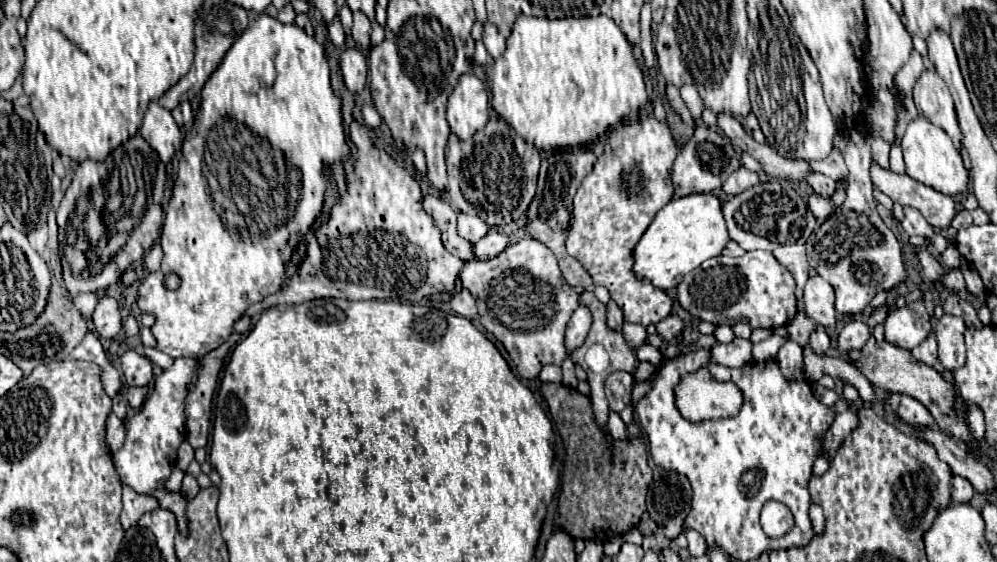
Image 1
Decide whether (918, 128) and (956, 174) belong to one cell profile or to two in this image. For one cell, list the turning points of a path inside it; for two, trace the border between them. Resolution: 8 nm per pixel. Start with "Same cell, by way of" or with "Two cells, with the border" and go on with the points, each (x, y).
Same cell, by way of (930, 154)

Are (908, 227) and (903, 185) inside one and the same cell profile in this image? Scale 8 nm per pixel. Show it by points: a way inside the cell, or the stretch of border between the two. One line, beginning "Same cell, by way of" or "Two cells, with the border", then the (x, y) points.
Two cells, with the border (903, 206), (909, 206), (918, 209), (921, 212), (921, 215), (925, 217), (925, 219), (937, 230)

